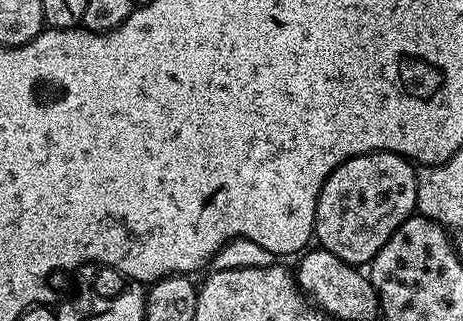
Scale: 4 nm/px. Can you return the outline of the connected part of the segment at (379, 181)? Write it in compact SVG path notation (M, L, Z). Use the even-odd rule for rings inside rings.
M370 152L364 156L354 156L344 162L338 164L335 169L329 174L329 178L323 184L323 189L319 195L319 201L315 207L315 231L314 239L317 241L318 247L324 248L326 252L332 252L337 258L341 258L347 264L356 266L370 265L372 257L379 252L381 246L385 246L385 242L389 239L404 222L411 219L416 211L416 200L418 198L418 182L416 180L417 168L412 161L405 156L398 156L396 152Z

